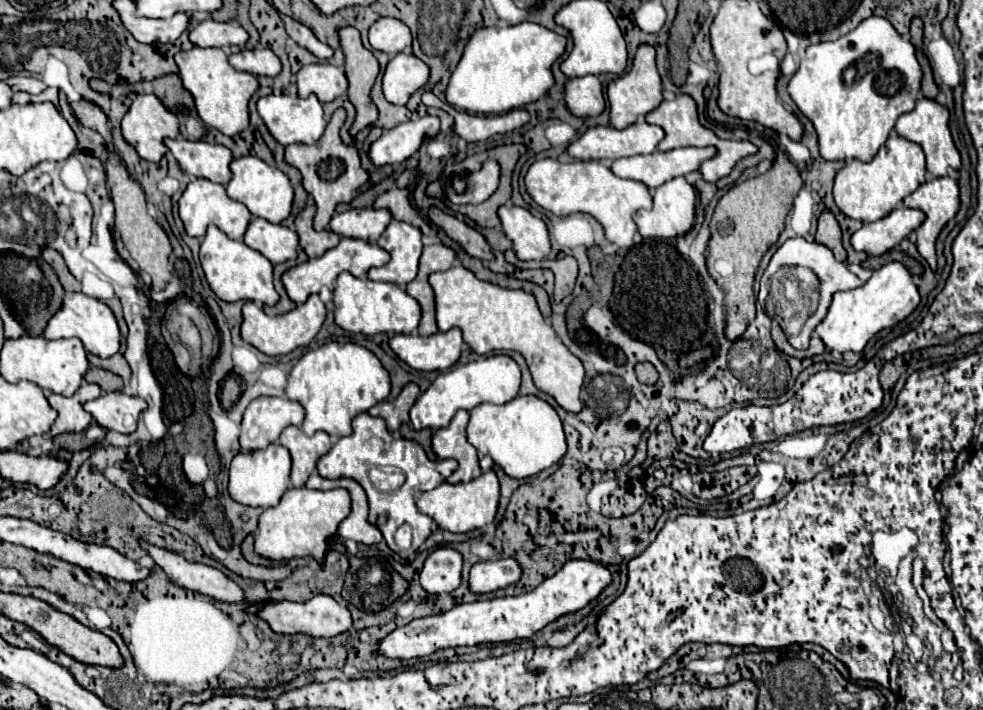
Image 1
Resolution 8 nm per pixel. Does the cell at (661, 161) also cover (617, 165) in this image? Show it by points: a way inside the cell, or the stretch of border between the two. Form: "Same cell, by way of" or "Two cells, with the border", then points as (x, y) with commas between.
Same cell, by way of (639, 165)

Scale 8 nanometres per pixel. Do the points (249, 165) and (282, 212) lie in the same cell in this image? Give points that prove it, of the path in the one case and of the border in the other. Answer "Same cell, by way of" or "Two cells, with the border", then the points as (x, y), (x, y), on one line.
Same cell, by way of (266, 189)

